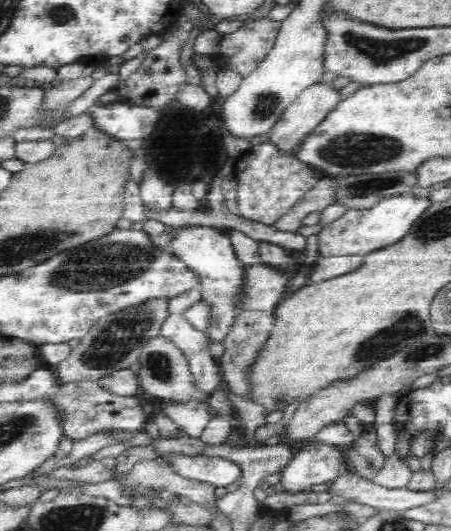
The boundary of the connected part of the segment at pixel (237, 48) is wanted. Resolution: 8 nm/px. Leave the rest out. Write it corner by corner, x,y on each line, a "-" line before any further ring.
270,16
261,17
221,36
220,53
228,57
228,66
232,66
242,77
252,73
272,50
280,24

